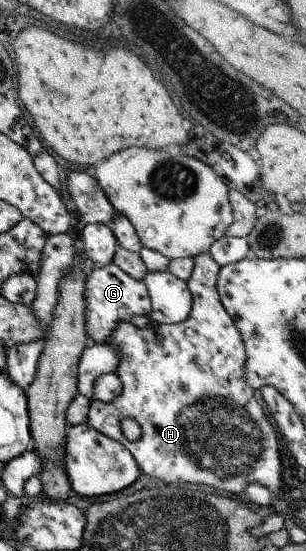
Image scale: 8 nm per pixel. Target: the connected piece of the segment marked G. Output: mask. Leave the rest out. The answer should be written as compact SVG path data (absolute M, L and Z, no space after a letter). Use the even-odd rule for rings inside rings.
M110 262L105 266L96 266L85 279L84 299L85 332L91 345L107 341L117 321L129 321L132 315L148 317L151 303L143 280L137 280L124 273L117 265Z

